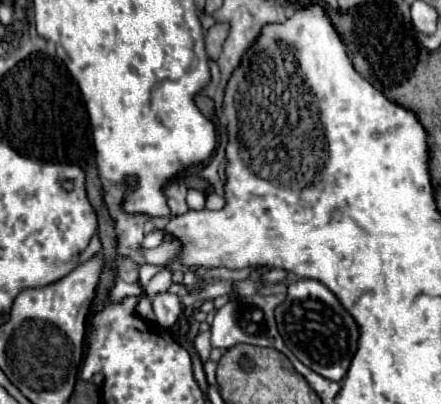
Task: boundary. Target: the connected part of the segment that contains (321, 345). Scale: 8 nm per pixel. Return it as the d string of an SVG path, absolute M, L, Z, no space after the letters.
M296 280L288 284L288 300L276 308L278 332L294 356L316 374L340 382L352 362L358 340L358 326L342 308L338 298L318 280Z

